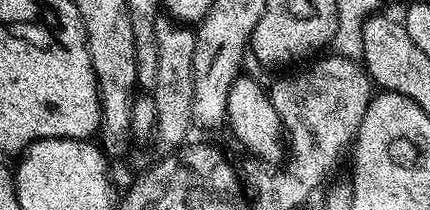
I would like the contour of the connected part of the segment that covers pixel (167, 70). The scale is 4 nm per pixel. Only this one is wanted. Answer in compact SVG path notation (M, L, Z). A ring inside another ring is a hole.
M162 16L154 24L154 40L158 40L158 84L150 96L158 108L156 138L176 148L185 141L188 129L193 129L194 108L194 44L196 32L191 25L171 16ZM181 141L181 142L180 142ZM180 142L180 143L179 143Z

